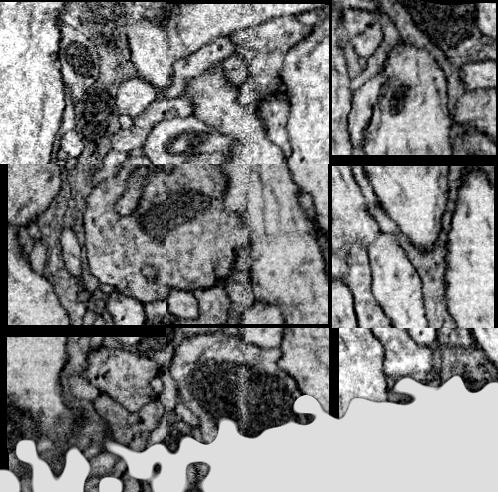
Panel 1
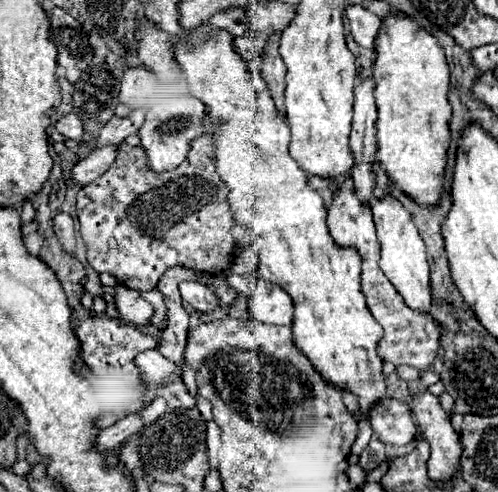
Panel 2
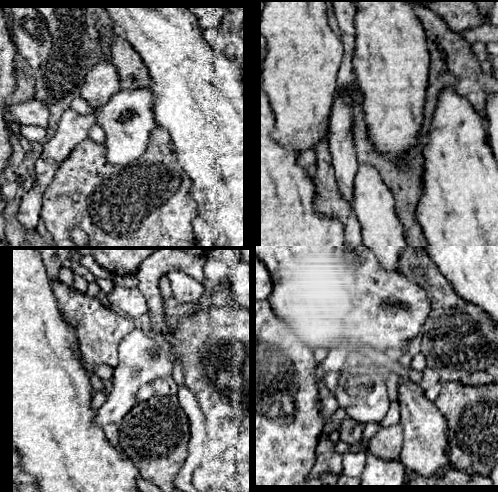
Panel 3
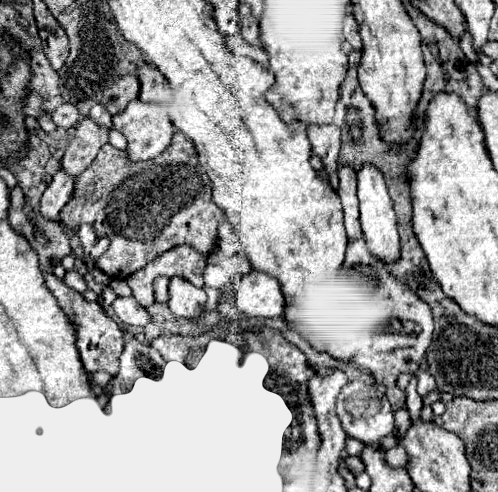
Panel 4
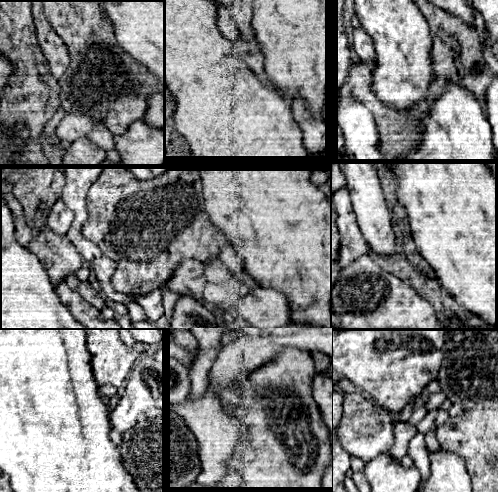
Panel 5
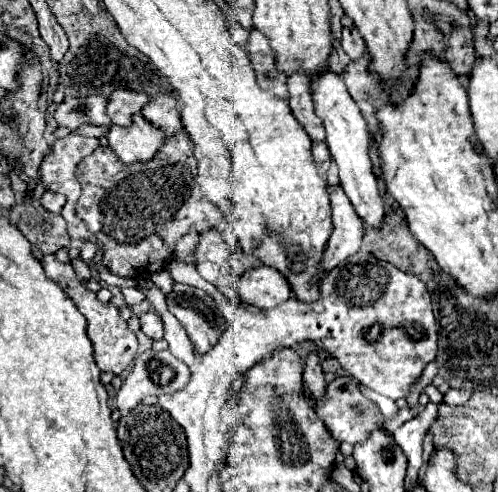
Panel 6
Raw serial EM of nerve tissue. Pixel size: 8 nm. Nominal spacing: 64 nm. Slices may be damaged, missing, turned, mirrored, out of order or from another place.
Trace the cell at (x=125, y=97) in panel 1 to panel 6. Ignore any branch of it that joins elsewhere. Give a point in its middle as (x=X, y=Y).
(x=123, y=104)

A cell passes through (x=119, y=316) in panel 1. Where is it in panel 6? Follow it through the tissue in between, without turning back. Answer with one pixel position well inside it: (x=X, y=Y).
(x=153, y=326)

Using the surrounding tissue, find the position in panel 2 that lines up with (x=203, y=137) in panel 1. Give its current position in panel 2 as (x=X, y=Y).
(x=206, y=116)

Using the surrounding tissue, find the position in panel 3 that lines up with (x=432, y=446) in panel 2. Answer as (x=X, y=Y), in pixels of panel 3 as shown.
(x=409, y=421)

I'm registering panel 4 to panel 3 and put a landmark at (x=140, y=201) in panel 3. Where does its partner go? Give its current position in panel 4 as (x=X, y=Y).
(x=162, y=202)

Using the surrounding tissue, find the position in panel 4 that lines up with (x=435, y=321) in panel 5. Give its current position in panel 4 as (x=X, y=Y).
(x=428, y=310)

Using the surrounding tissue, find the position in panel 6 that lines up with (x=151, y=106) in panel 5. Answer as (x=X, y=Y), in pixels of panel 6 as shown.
(x=147, y=92)

